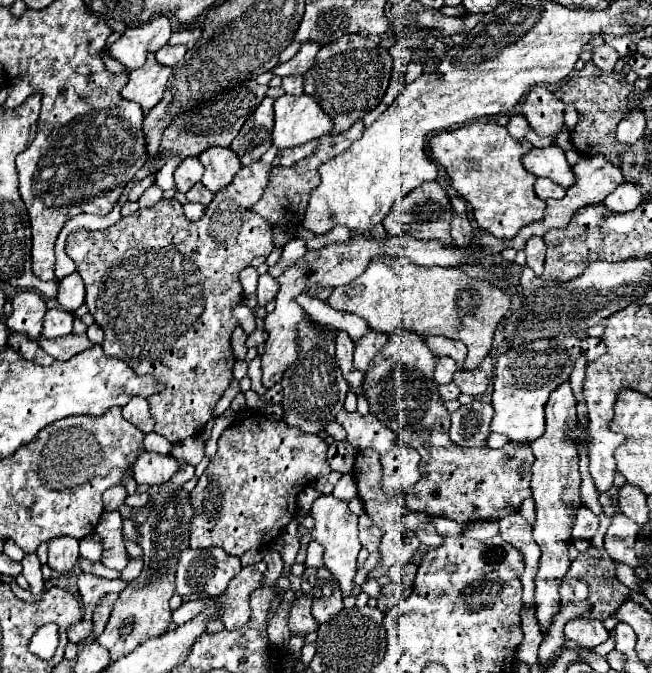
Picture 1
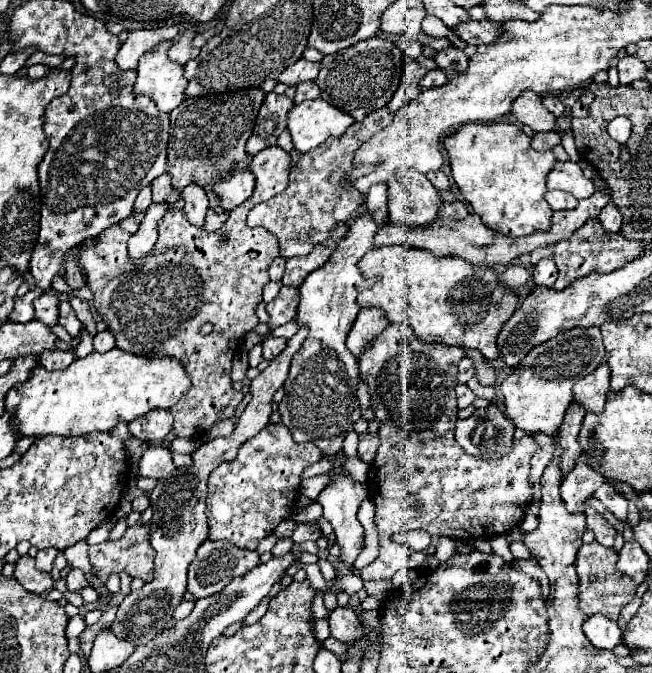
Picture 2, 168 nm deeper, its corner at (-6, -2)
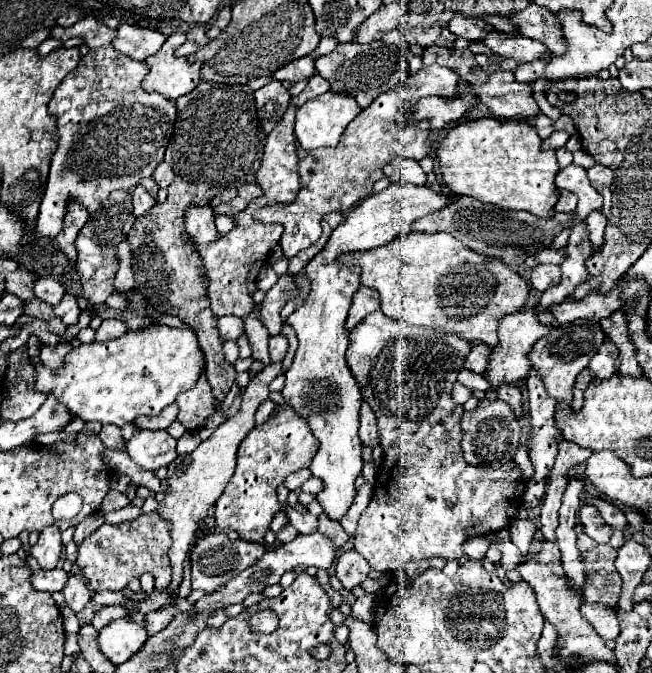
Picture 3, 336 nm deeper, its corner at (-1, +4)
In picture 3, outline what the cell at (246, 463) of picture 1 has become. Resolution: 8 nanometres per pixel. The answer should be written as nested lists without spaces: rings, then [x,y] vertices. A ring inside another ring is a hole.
[[[276,406],[270,418],[264,424],[254,426],[240,442],[236,472],[214,504],[212,530],[234,530],[238,532],[240,540],[262,542],[274,514],[280,510],[280,504],[276,500],[276,488],[286,480],[288,474],[300,468],[308,468],[316,452],[318,440],[314,438],[314,434],[310,434],[306,422],[302,422],[302,418],[298,418],[288,406]]]

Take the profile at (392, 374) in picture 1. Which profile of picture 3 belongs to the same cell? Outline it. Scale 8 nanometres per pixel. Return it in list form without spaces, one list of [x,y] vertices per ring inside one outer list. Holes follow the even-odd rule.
[[[380,310],[366,316],[352,332],[346,362],[362,390],[362,398],[370,404],[378,420],[378,436],[384,450],[384,460],[374,484],[374,496],[364,510],[354,536],[358,550],[372,570],[398,570],[408,562],[440,556],[456,560],[462,556],[462,542],[474,536],[486,536],[506,528],[522,508],[526,482],[522,470],[512,460],[502,468],[472,466],[464,460],[460,448],[460,416],[462,408],[452,400],[450,392],[458,368],[466,360],[470,344],[454,334],[440,330],[408,326],[406,322],[388,318]]]

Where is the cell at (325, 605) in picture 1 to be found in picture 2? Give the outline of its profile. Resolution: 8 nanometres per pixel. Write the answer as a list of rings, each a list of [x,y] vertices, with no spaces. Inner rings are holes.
[[[351,608],[333,610],[329,616],[329,624],[331,624],[331,636],[345,644],[355,644],[365,634],[359,614],[353,612]]]

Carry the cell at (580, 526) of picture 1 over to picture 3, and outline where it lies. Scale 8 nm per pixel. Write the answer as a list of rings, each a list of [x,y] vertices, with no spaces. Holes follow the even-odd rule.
[[[584,504],[580,508],[580,524],[584,526],[584,532],[596,542],[606,544],[610,540],[612,528],[604,522],[604,518],[598,514],[598,510],[592,504]]]

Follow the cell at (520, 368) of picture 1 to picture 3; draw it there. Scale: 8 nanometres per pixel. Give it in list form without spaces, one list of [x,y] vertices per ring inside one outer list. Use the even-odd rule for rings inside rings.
[[[578,320],[566,326],[558,326],[550,330],[548,336],[540,338],[532,350],[528,352],[528,360],[532,364],[532,370],[536,370],[538,376],[542,376],[542,384],[546,388],[546,394],[556,400],[556,404],[570,404],[572,398],[572,386],[578,372],[582,372],[590,358],[598,352],[602,342],[606,340],[602,326],[592,320]]]

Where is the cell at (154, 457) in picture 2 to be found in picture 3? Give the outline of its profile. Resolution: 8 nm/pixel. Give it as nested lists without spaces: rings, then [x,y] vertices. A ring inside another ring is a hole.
[[[138,430],[126,444],[130,458],[144,470],[156,470],[176,460],[176,440],[168,432]]]

